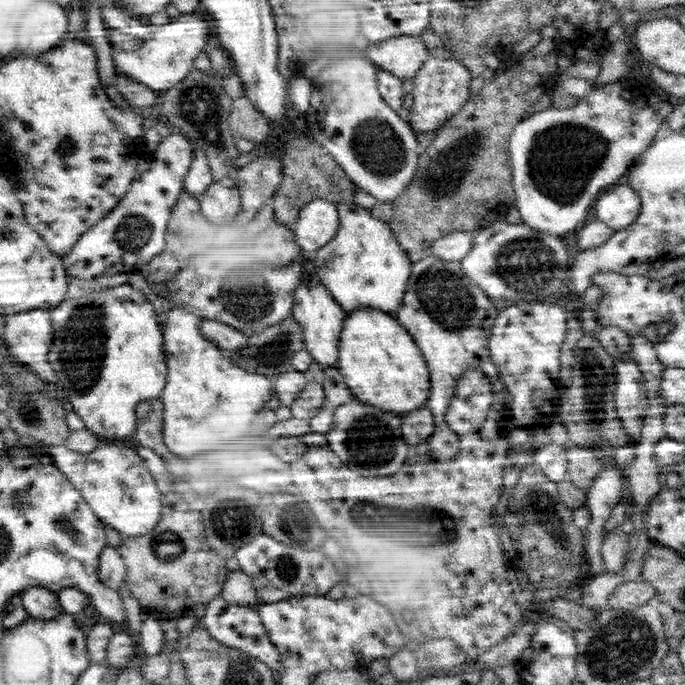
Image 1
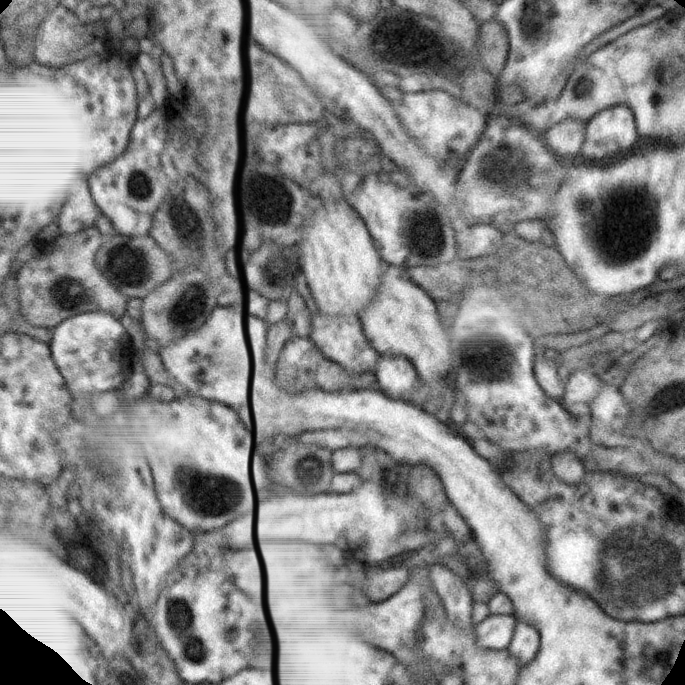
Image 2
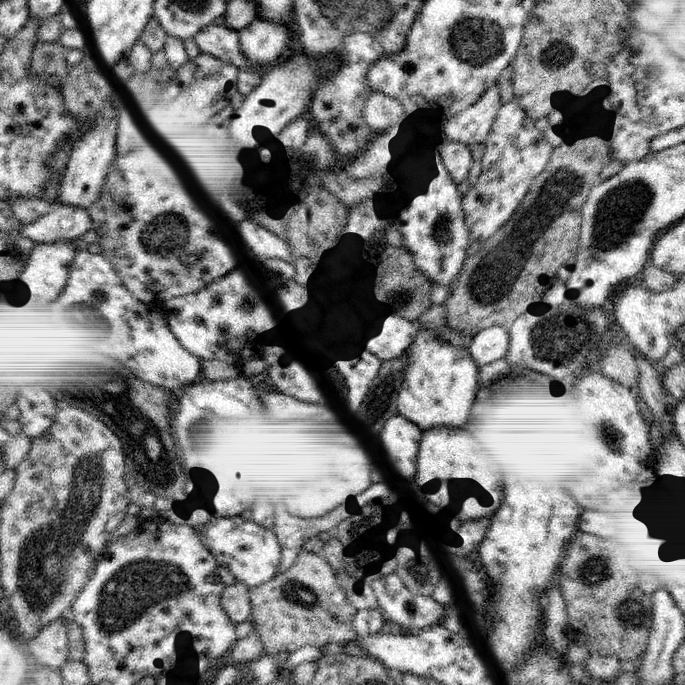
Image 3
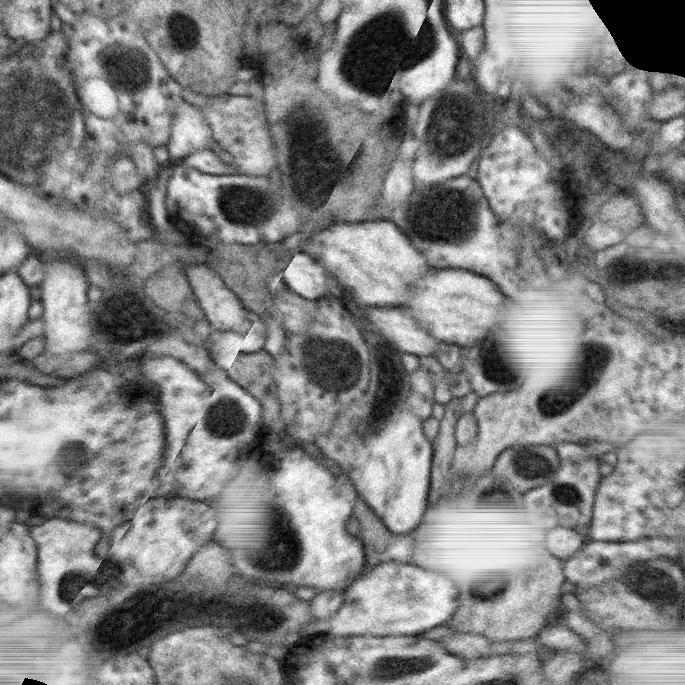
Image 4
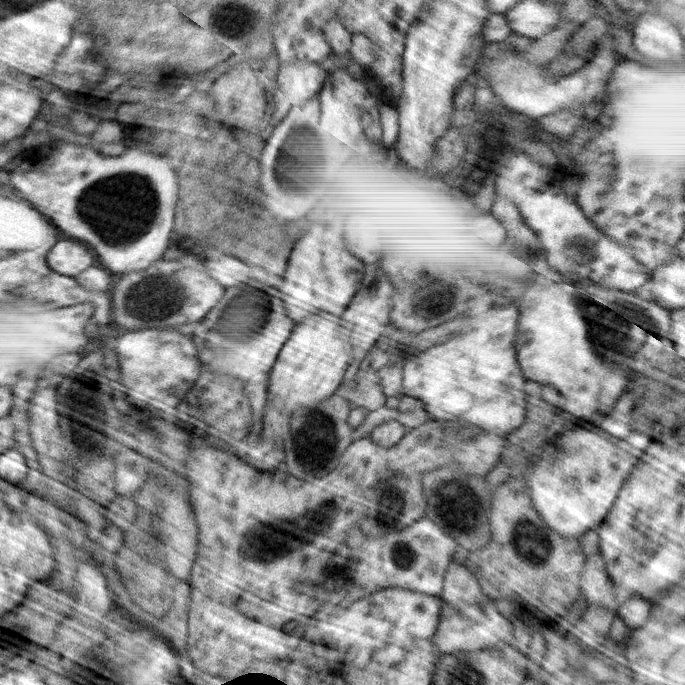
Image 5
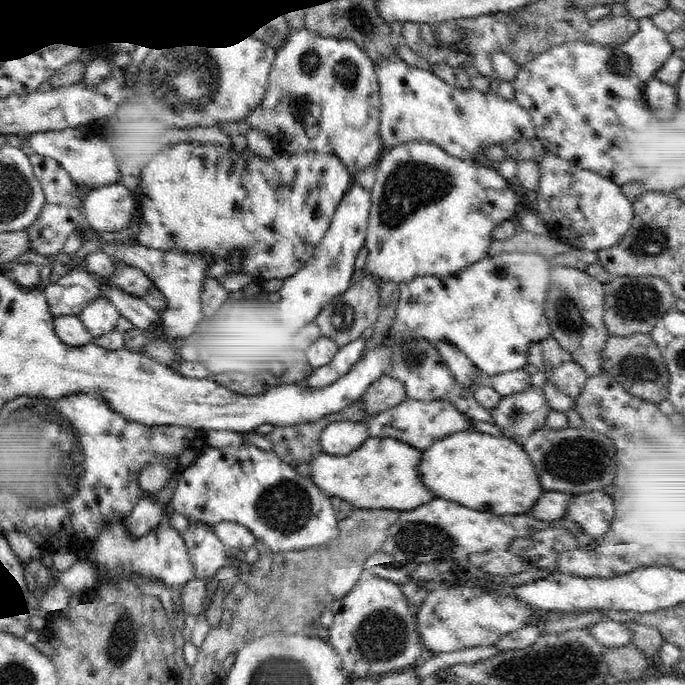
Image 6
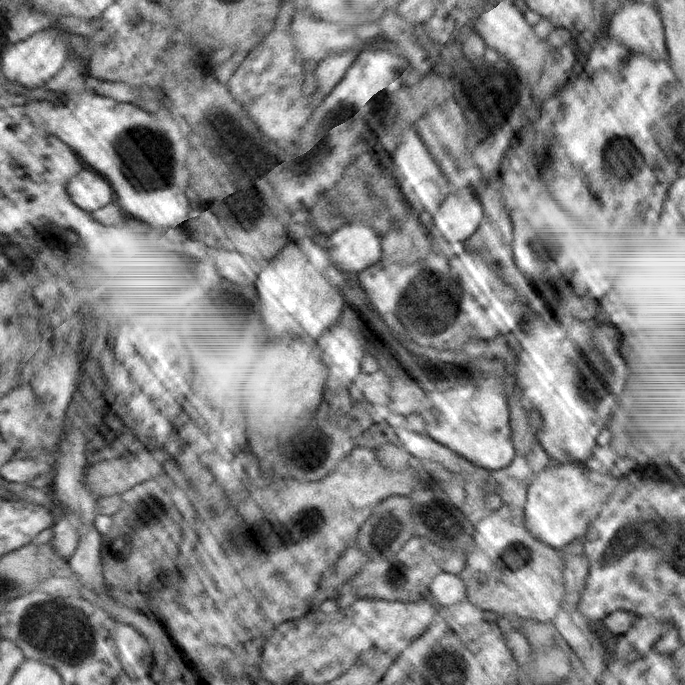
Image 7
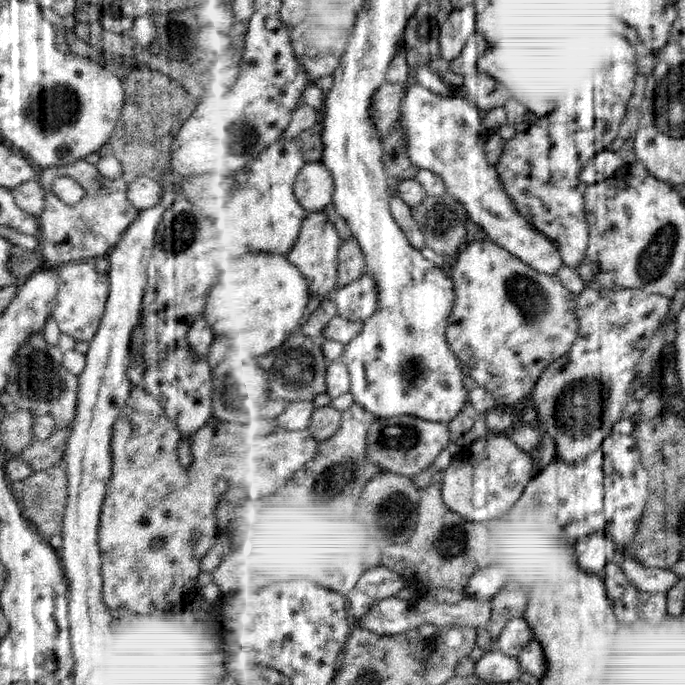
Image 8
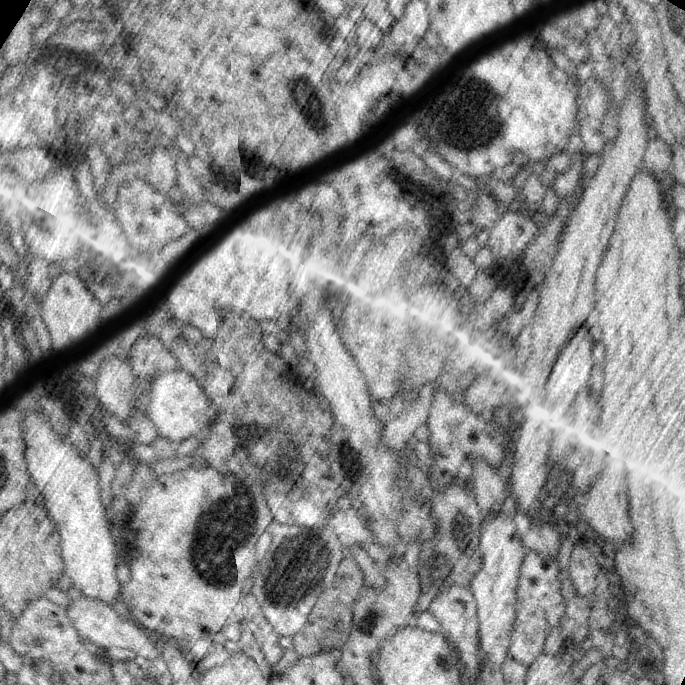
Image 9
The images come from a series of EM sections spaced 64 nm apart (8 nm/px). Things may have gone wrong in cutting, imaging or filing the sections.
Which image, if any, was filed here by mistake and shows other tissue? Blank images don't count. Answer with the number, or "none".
9

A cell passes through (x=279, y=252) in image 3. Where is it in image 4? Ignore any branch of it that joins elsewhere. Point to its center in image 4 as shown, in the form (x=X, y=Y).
(x=192, y=354)

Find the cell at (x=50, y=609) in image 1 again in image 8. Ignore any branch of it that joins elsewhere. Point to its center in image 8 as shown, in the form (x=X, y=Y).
(x=592, y=553)

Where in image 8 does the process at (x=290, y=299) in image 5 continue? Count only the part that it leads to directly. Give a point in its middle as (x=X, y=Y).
(x=264, y=218)

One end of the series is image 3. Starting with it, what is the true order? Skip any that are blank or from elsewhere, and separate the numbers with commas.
3, 7, 4, 1, 5, 6, 2, 8

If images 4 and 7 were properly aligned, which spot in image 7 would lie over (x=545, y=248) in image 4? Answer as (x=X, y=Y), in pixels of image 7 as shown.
(x=180, y=428)

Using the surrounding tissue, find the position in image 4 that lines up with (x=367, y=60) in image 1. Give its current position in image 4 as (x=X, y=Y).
(x=179, y=161)

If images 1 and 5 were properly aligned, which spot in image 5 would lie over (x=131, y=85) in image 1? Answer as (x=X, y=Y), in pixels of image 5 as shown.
(x=568, y=109)

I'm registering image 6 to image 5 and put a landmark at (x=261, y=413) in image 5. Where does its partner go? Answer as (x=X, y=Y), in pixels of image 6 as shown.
(x=552, y=520)

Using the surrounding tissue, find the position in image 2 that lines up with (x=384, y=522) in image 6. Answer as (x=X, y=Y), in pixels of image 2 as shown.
(x=428, y=273)

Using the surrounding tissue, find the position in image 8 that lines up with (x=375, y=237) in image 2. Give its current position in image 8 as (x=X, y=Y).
(x=216, y=277)

